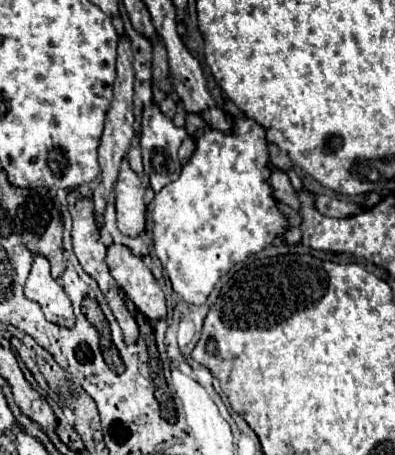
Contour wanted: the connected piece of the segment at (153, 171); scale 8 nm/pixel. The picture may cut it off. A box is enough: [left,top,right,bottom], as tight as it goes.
[142,104,186,192]

